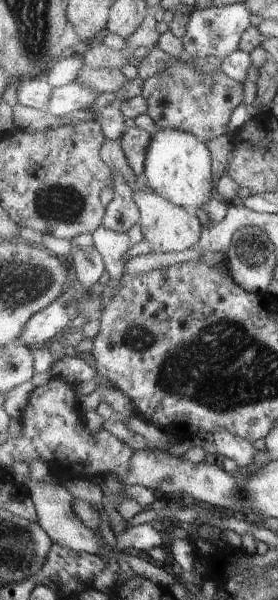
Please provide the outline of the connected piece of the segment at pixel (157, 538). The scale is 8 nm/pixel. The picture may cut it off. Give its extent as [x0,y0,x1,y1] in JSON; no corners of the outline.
[118,523,169,552]

